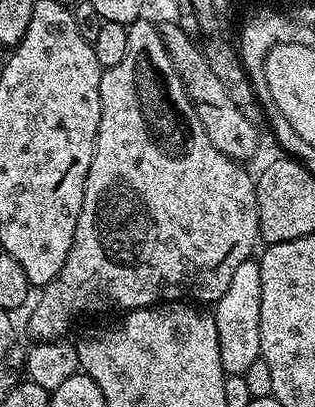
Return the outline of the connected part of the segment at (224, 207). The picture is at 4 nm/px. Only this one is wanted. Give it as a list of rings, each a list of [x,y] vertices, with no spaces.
[[[140,16],[136,22],[126,27],[127,43],[123,46],[123,55],[119,62],[106,67],[101,76],[99,91],[101,92],[101,124],[97,128],[95,137],[95,151],[93,160],[89,164],[89,172],[83,189],[83,203],[81,212],[77,216],[77,232],[73,232],[73,244],[69,248],[69,256],[65,256],[65,264],[61,264],[61,272],[48,286],[42,287],[30,307],[31,315],[27,318],[27,326],[31,329],[32,339],[59,340],[71,326],[74,318],[82,314],[103,314],[106,310],[145,310],[149,306],[165,302],[177,302],[186,299],[191,294],[190,301],[195,304],[214,304],[221,296],[225,296],[225,288],[233,284],[233,271],[237,264],[248,261],[256,253],[255,242],[259,237],[259,213],[257,212],[257,192],[255,191],[255,178],[248,173],[240,163],[225,156],[215,147],[213,140],[205,132],[201,120],[195,111],[195,103],[187,95],[185,84],[181,76],[175,71],[173,60],[165,48],[163,38],[159,35],[159,26]]]

